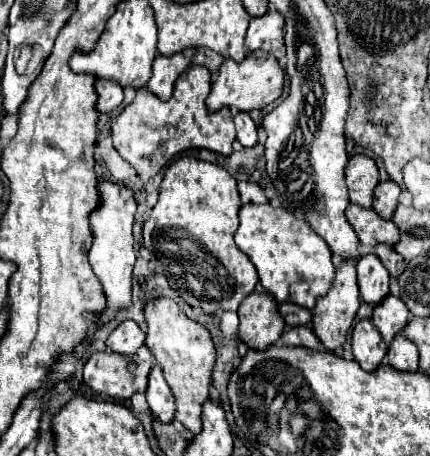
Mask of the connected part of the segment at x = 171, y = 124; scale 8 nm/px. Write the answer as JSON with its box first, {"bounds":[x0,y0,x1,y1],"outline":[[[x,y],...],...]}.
{"bounds":[112,67,258,181],"outline":[[[190,67],[176,79],[172,99],[160,101],[150,91],[138,89],[134,101],[128,107],[124,107],[116,119],[112,119],[114,147],[120,153],[120,157],[136,169],[142,181],[150,181],[162,167],[170,163],[174,155],[186,149],[196,147],[220,155],[230,155],[234,139],[238,139],[242,147],[254,147],[258,143],[256,123],[250,119],[248,113],[236,113],[232,123],[230,109],[220,109],[216,113],[208,111],[204,99],[210,93],[210,79],[212,75],[206,67]]]}

